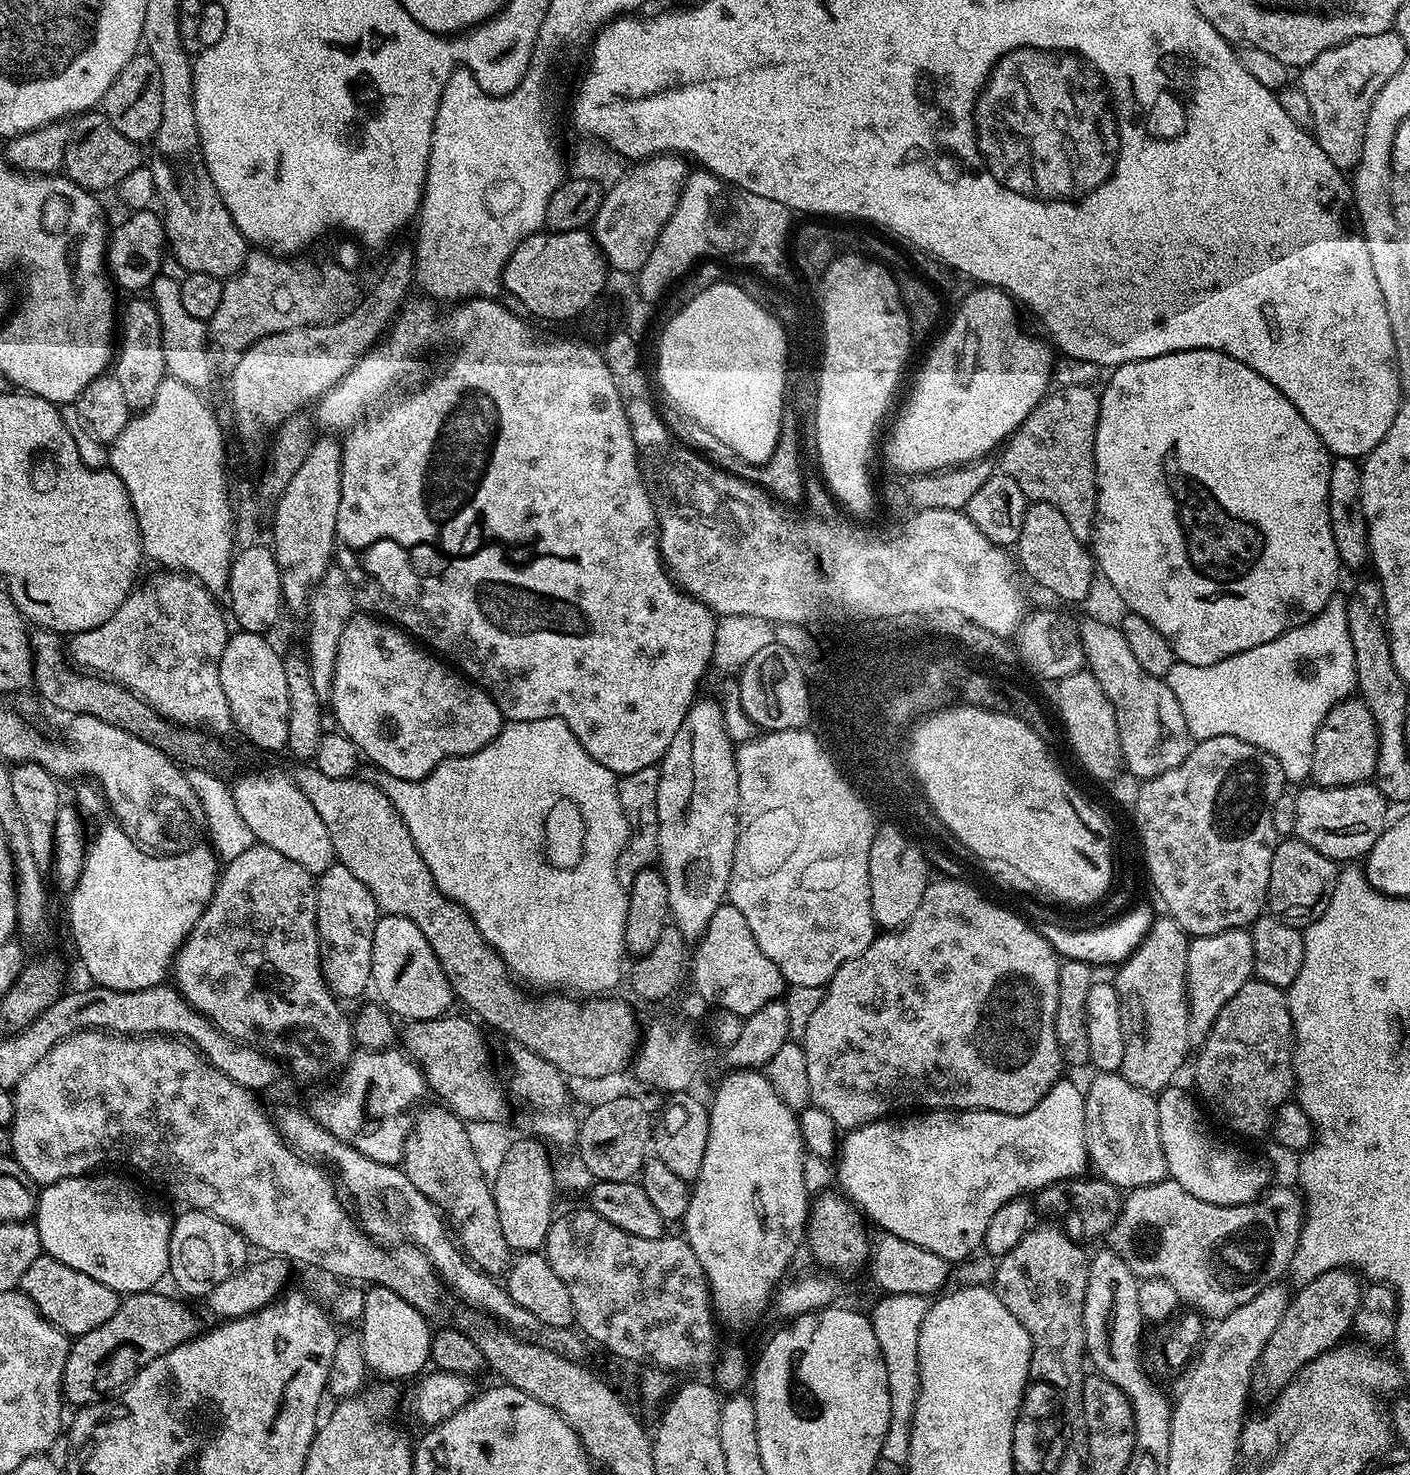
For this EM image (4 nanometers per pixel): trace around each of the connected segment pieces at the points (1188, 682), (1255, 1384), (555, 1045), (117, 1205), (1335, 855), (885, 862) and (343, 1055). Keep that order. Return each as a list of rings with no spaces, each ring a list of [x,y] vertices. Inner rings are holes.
[[[1333,598],[1313,620],[1291,628],[1274,638],[1274,642],[1262,642],[1262,646],[1242,650],[1242,654],[1222,658],[1222,662],[1214,662],[1210,666],[1190,666],[1178,662],[1170,666],[1166,679],[1170,690],[1174,690],[1174,698],[1178,698],[1178,706],[1182,706],[1182,715],[1186,718],[1193,741],[1219,736],[1242,738],[1242,742],[1250,742],[1266,750],[1266,754],[1278,758],[1285,781],[1307,781],[1311,774],[1316,732],[1332,708],[1357,691],[1348,605],[1343,599]]]
[[[1335,1268],[1309,1284],[1301,1284],[1295,1289],[1294,1295],[1289,1299],[1286,1310],[1282,1314],[1282,1322],[1278,1322],[1278,1330],[1270,1334],[1262,1354],[1258,1358],[1256,1365],[1252,1368],[1252,1381],[1250,1392],[1253,1397],[1271,1402],[1276,1399],[1276,1395],[1296,1377],[1296,1373],[1314,1358],[1318,1358],[1322,1353],[1328,1352],[1345,1339],[1347,1332],[1353,1331],[1356,1323],[1356,1312],[1362,1303],[1362,1280],[1355,1271]]]
[[[296,766],[294,770],[291,769],[290,775],[292,780],[298,786],[298,790],[302,790],[302,794],[306,794],[306,798],[310,798],[310,806],[314,806],[314,810],[318,810],[318,818],[322,818],[322,823],[326,826],[326,831],[330,834],[330,842],[336,851],[336,860],[342,865],[346,866],[346,870],[350,870],[350,874],[354,874],[354,878],[358,878],[358,882],[362,882],[362,886],[366,886],[366,890],[370,890],[370,894],[374,898],[377,909],[381,913],[390,916],[401,916],[402,918],[410,918],[410,922],[414,922],[414,926],[418,926],[418,930],[422,930],[422,934],[426,934],[426,942],[430,942],[430,950],[434,950],[434,954],[438,958],[438,962],[442,966],[442,970],[446,974],[446,978],[450,982],[455,999],[460,1000],[469,1008],[467,1011],[473,1017],[479,1018],[485,1025],[489,1024],[492,1028],[497,1028],[500,1032],[505,1032],[515,1043],[521,1044],[526,1050],[530,1050],[534,1054],[538,1054],[538,1058],[546,1058],[546,1062],[550,1062],[559,1072],[564,1073],[565,1077],[573,1078],[577,1076],[580,1080],[600,1080],[603,1076],[616,1076],[624,1067],[631,1065],[634,1060],[634,1053],[638,1047],[638,1041],[642,1035],[642,1024],[636,1021],[636,1012],[624,1000],[608,1000],[612,998],[584,998],[580,1000],[571,1000],[568,994],[540,994],[540,997],[535,1000],[532,996],[527,996],[524,992],[519,992],[516,989],[517,981],[514,979],[511,972],[504,965],[504,960],[497,954],[492,947],[482,938],[482,934],[478,930],[478,926],[474,926],[474,918],[470,918],[470,914],[455,900],[446,898],[436,888],[434,878],[430,874],[424,859],[414,846],[414,842],[410,838],[410,832],[406,830],[406,822],[402,822],[402,818],[398,814],[398,810],[390,802],[390,798],[382,791],[381,788],[376,787],[371,779],[364,778],[364,780],[356,780],[352,776],[346,778],[326,778],[326,774],[322,774],[322,770],[318,770],[315,766]]]
[[[89,1174],[62,1178],[39,1189],[34,1223],[40,1235],[40,1247],[58,1262],[70,1266],[70,1270],[82,1270],[94,1282],[110,1286],[121,1294],[151,1292],[160,1279],[169,1275],[171,1215],[167,1216],[156,1204],[151,1204],[134,1185],[120,1176]]]
[[[1375,783],[1341,788],[1304,787],[1308,788],[1295,793],[1298,806],[1298,814],[1294,817],[1295,839],[1306,842],[1306,846],[1314,846],[1318,854],[1326,854],[1326,858],[1337,862],[1356,862],[1356,859],[1359,861],[1367,857],[1368,851],[1374,842],[1378,842],[1390,820],[1390,801],[1377,790]]]
[[[877,827],[876,837],[870,846],[870,906],[877,929],[895,930],[918,910],[922,894],[930,883],[930,865],[921,845],[907,840],[896,828]]]
[[[256,842],[252,848],[243,851],[238,858],[223,865],[216,882],[216,889],[206,910],[202,910],[198,922],[194,922],[190,934],[184,940],[184,945],[176,951],[170,976],[174,981],[174,986],[186,998],[186,1002],[194,1006],[194,1010],[201,1012],[211,1024],[218,1026],[218,1030],[225,1032],[229,1039],[259,1048],[277,1061],[285,1060],[289,1070],[300,1080],[320,1080],[323,1076],[330,1075],[331,1072],[339,1073],[353,1054],[354,1041],[349,1013],[346,1014],[340,1009],[341,1001],[333,996],[328,988],[320,965],[320,939],[316,929],[316,880],[311,872],[298,866],[298,862],[290,862],[286,854],[278,854],[278,850],[270,846]]]

